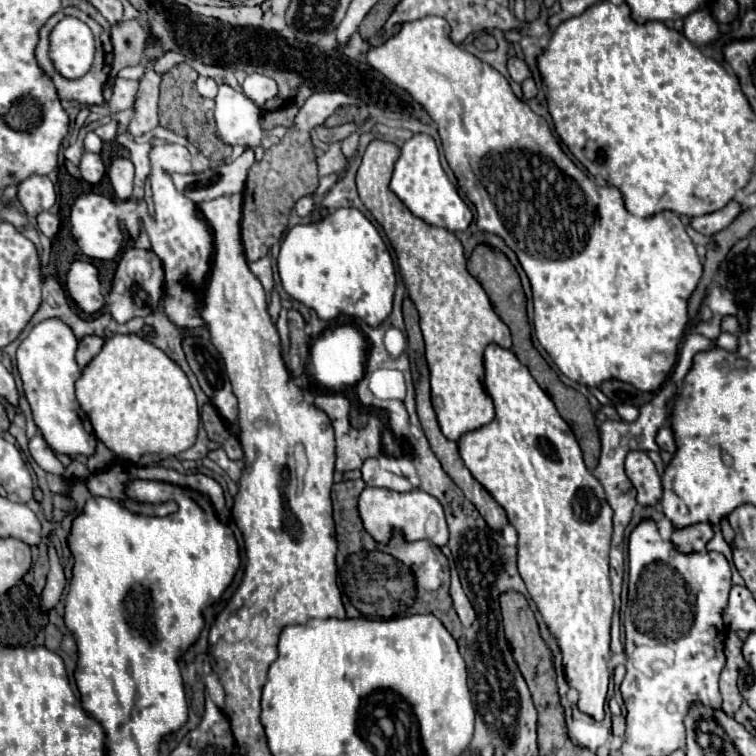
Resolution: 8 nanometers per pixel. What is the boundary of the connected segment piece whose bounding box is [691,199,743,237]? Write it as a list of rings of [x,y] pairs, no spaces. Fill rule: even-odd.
[[[733,199],[729,201],[723,209],[715,211],[715,213],[709,213],[709,215],[703,215],[703,217],[693,217],[691,219],[691,227],[703,235],[709,235],[713,237],[715,233],[723,231],[725,227],[731,225],[731,221],[743,211],[743,207]]]

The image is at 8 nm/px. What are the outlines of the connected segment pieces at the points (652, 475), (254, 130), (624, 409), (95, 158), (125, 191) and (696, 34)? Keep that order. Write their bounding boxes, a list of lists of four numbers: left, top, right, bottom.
[[625,451,661,505],[215,85,263,149],[616,403,639,422],[79,153,105,185],[109,157,135,199],[683,9,719,45]]

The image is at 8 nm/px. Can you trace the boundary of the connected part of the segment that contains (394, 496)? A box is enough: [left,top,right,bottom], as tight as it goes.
[359,487,449,547]

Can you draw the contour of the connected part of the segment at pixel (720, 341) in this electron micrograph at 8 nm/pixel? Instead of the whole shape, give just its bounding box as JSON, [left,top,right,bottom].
[715,333,737,351]

